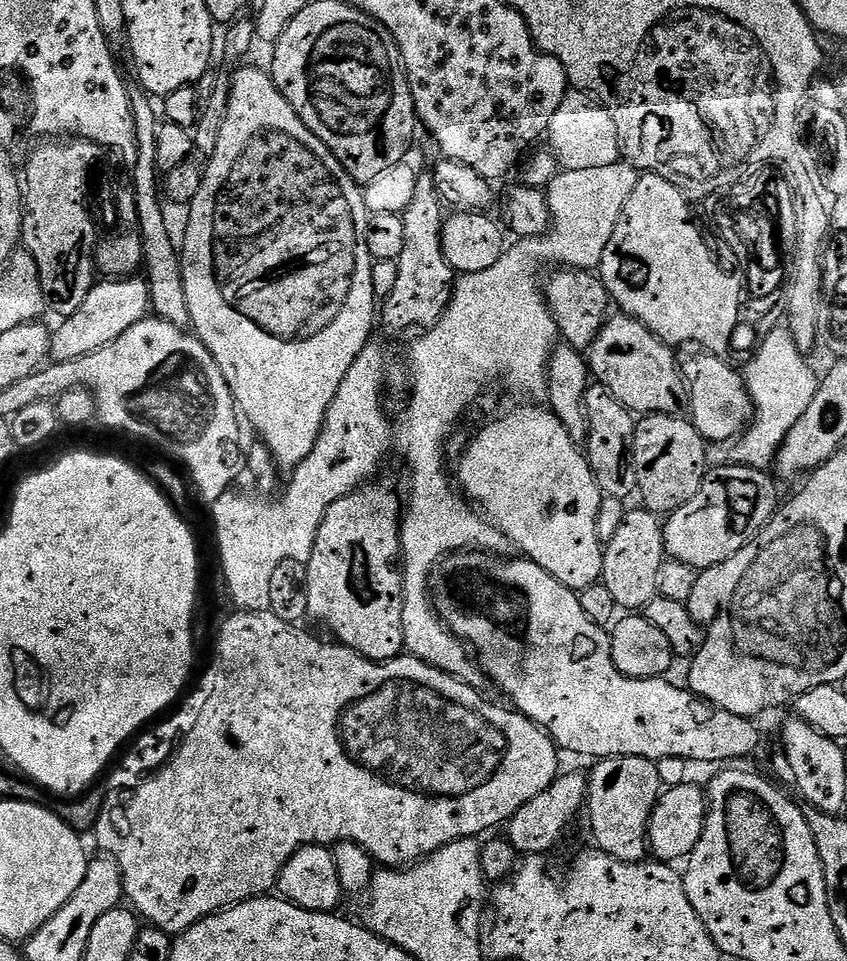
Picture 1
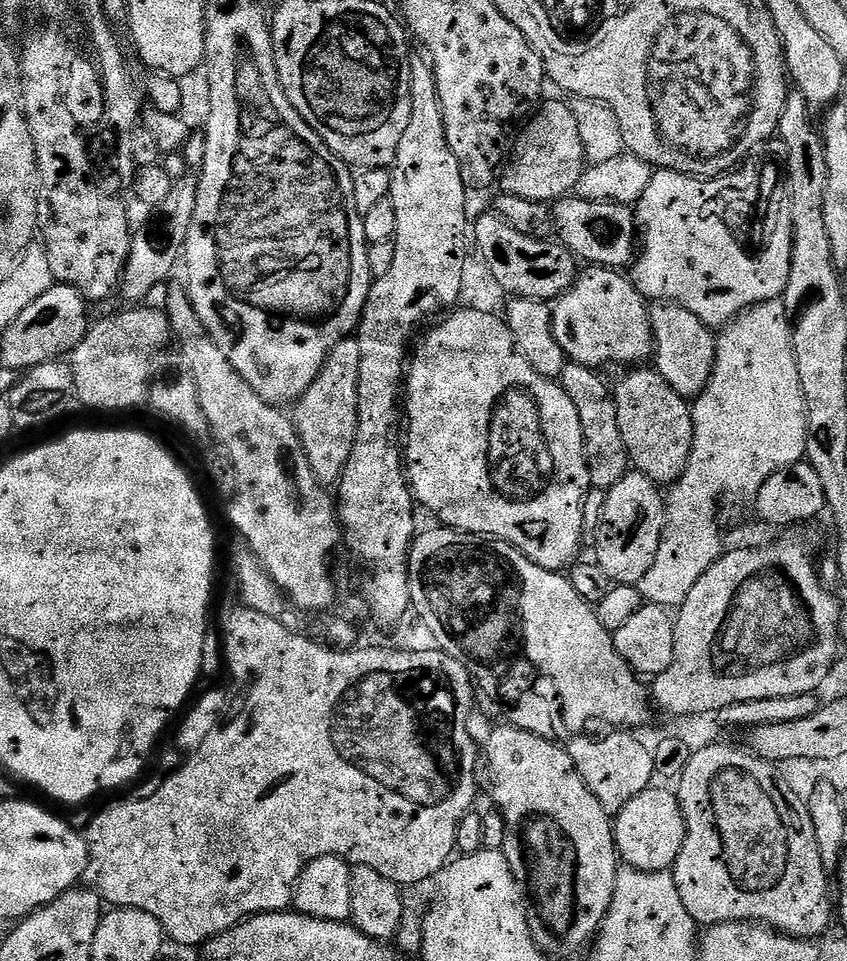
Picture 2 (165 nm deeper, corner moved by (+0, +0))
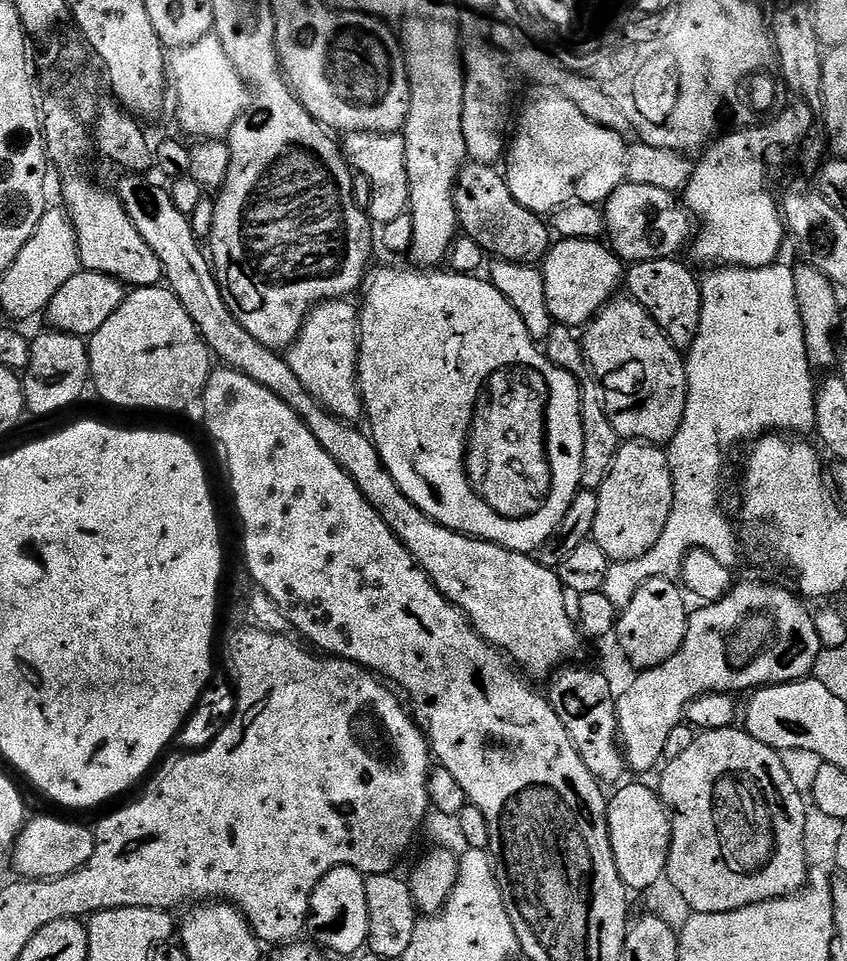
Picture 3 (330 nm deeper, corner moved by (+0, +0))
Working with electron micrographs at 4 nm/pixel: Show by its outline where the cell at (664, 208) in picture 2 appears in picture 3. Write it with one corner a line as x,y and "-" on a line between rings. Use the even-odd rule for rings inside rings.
753,126
732,130
727,134
721,135
703,149
704,157
695,161
692,177
682,193
683,207
691,213
698,225
698,235
694,240
696,256
704,264
720,264
716,266
770,268
779,261
776,259
780,256
780,247
786,241
782,208
772,208
772,200
768,200
764,193
764,171
760,168
760,156
764,156
764,148
768,140
772,140
773,133
760,132

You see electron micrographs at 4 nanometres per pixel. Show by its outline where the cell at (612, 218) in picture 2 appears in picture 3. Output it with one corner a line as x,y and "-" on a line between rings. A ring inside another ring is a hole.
622,186
613,193
602,208
602,228
605,233
608,231
608,240
612,243
610,251
617,260
628,266
649,264
679,257
679,252
687,244
689,247
694,236
693,221
678,204
668,200
671,200
669,193
653,188

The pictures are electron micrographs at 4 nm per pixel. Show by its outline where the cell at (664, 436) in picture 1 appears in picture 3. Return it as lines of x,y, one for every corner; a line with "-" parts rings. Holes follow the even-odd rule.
616,298
607,308
598,312
587,325
588,333
582,336
584,359
588,361
595,383
602,389
604,409
610,418
610,426
624,442
643,442
667,446
678,434
686,410
688,397
688,369
683,355
662,334
660,327
642,310
642,306
631,298

